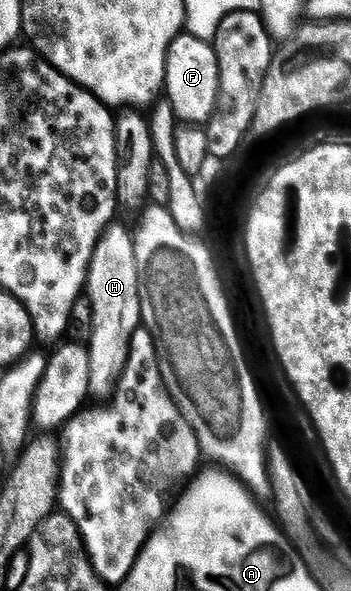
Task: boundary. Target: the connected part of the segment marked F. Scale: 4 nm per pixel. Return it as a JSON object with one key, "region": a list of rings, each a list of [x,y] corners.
{"region":[[[181,32],[172,41],[172,46],[168,50],[168,67],[166,68],[164,85],[166,87],[166,99],[173,106],[173,112],[181,123],[204,124],[208,117],[211,119],[217,113],[221,92],[220,65],[218,64],[215,45],[212,42],[198,40],[193,34]]]}

